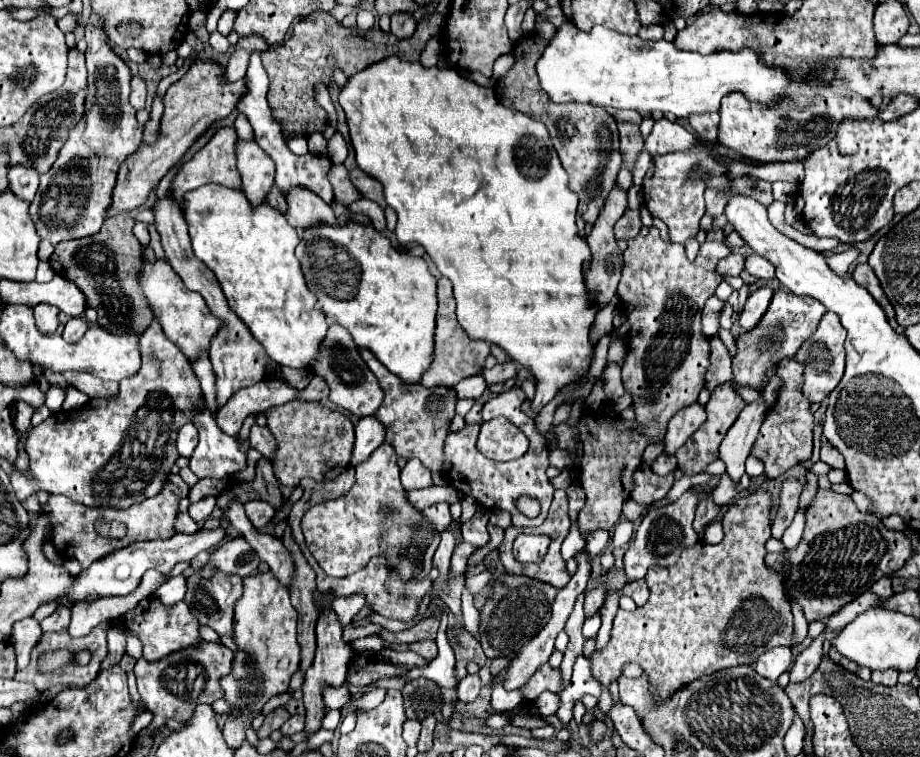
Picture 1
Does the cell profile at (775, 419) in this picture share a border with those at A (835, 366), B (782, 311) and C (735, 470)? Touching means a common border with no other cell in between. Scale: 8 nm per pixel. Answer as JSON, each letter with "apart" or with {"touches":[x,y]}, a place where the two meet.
{"A":{"touches":[803,379]},"B":{"touches":[783,358]},"C":{"touches":[758,431]}}

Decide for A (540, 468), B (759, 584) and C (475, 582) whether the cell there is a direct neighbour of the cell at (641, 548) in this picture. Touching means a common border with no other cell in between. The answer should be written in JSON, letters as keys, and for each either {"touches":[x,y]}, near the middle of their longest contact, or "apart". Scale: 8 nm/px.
{"A":"apart","B":{"touches":[671,564]},"C":"apart"}

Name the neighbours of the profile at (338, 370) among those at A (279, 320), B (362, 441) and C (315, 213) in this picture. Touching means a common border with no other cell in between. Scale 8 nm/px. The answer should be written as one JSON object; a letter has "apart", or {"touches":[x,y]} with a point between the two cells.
{"A":{"touches":[321,348]},"B":{"touches":[366,416]},"C":{"touches":[348,332]}}

